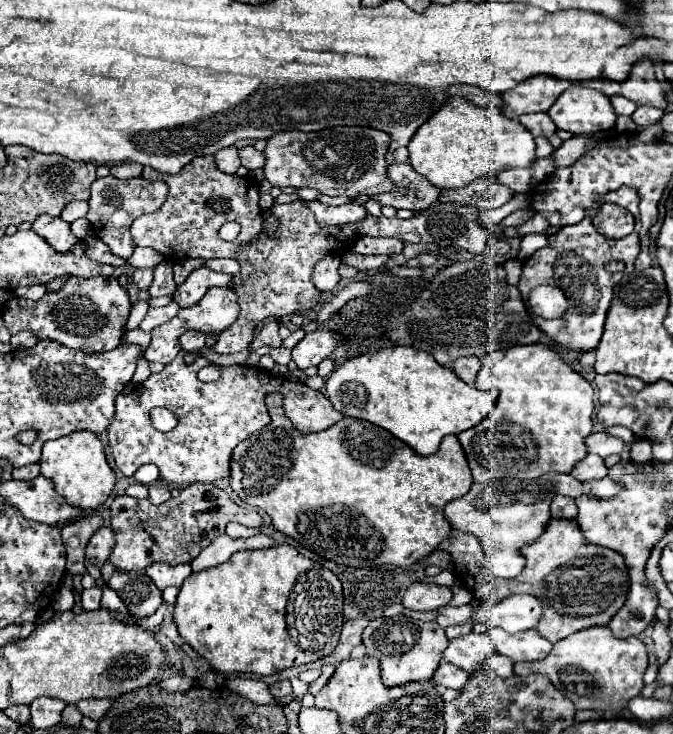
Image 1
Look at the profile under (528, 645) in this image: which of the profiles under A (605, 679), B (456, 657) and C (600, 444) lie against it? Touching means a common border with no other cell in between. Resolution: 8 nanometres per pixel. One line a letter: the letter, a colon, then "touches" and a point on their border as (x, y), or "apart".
A: touches (537, 660)
B: touches (491, 640)
C: apart

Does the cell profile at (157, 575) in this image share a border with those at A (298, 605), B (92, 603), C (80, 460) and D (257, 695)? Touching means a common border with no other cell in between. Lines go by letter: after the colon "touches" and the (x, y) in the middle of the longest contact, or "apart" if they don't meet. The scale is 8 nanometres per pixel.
A: touches (184, 579)
B: apart
C: apart
D: apart

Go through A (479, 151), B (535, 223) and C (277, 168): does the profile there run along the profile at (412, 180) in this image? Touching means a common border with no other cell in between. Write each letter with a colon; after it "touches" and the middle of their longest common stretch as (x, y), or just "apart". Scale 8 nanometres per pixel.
A: touches (423, 176)
B: apart
C: touches (379, 192)

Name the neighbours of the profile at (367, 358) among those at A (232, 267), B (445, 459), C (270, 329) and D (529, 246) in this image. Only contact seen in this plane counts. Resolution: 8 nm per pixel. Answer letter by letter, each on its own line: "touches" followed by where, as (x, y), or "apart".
A: apart
B: touches (398, 437)
C: apart
D: apart

